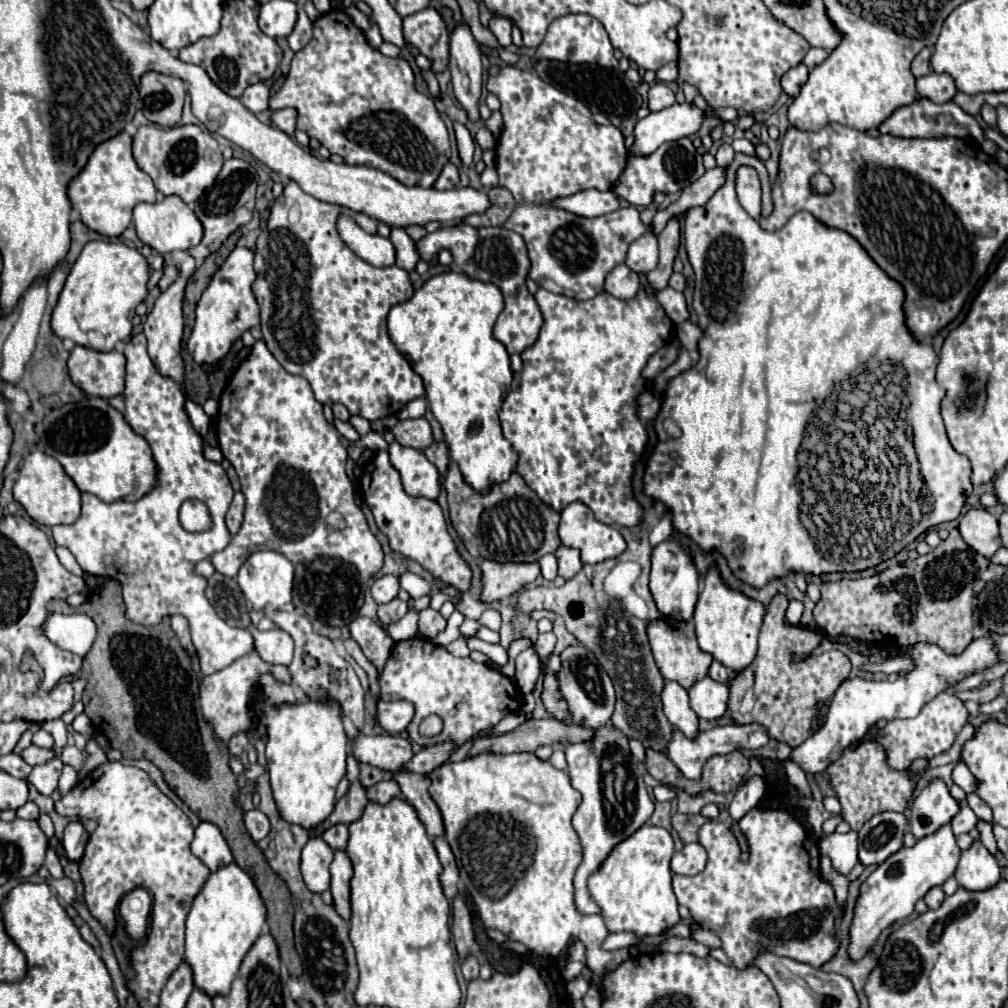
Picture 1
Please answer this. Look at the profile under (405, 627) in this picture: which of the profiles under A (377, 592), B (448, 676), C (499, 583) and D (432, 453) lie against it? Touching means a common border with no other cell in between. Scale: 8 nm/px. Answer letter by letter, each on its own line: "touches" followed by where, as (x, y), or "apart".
A: apart
B: touches (405, 640)
C: apart
D: apart

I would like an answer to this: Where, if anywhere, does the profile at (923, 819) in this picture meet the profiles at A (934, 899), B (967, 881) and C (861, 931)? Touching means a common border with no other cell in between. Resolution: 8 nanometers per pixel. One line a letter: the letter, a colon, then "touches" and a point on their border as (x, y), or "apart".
A: apart
B: apart
C: touches (933, 832)

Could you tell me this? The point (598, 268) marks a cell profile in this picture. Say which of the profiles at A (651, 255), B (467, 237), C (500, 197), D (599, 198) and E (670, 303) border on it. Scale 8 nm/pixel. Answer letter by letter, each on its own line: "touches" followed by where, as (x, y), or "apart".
A: touches (631, 243)
B: touches (525, 246)
C: touches (510, 214)
D: touches (578, 214)
E: apart

